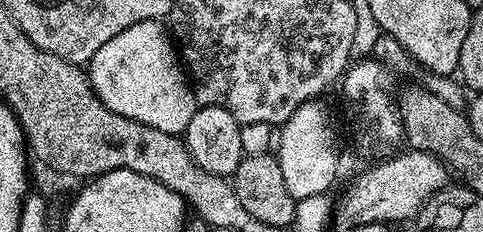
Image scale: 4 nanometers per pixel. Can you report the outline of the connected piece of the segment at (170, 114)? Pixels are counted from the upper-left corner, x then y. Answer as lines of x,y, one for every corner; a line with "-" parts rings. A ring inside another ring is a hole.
159,20
134,23
132,27
118,31
112,39
102,43
102,47
98,47
98,51
94,51
94,55
88,58
86,62
88,81
100,102
106,107
110,107
110,111
114,111
118,115
126,115
126,119
146,123
146,127
182,135
186,131
190,119
196,113
198,102
189,78
182,68
178,49
176,53
175,48
177,49
177,46
174,44
169,30

